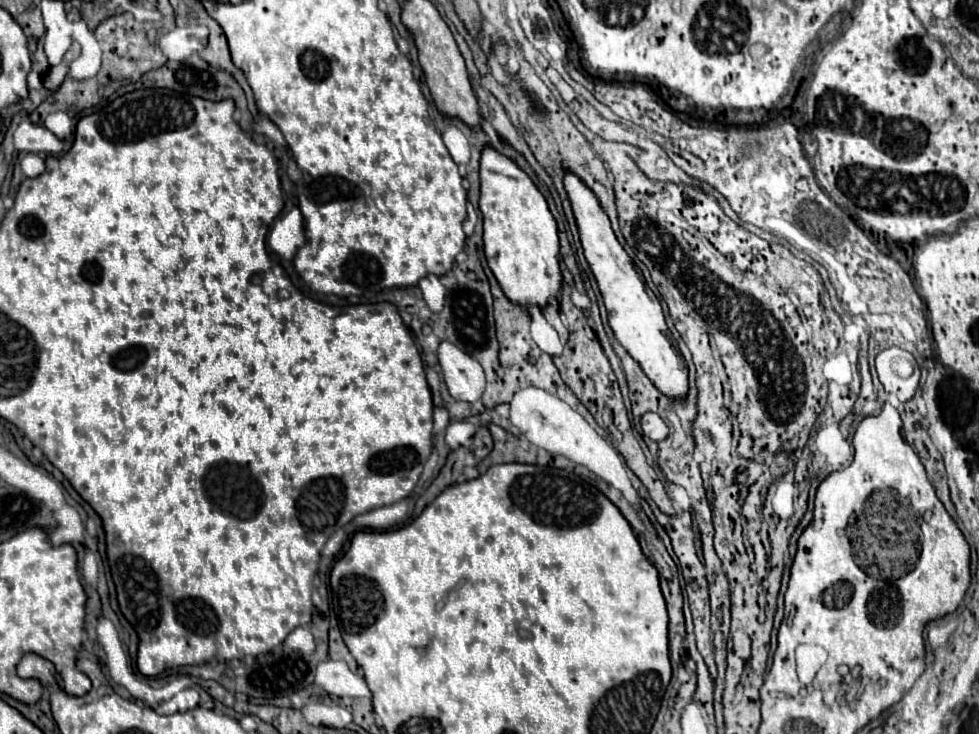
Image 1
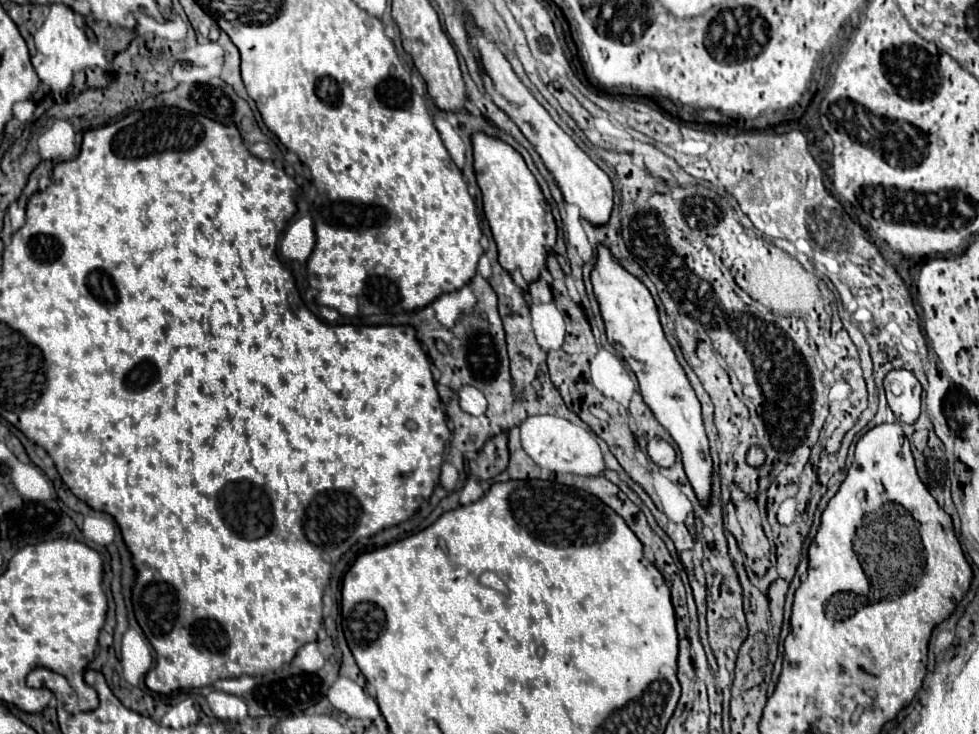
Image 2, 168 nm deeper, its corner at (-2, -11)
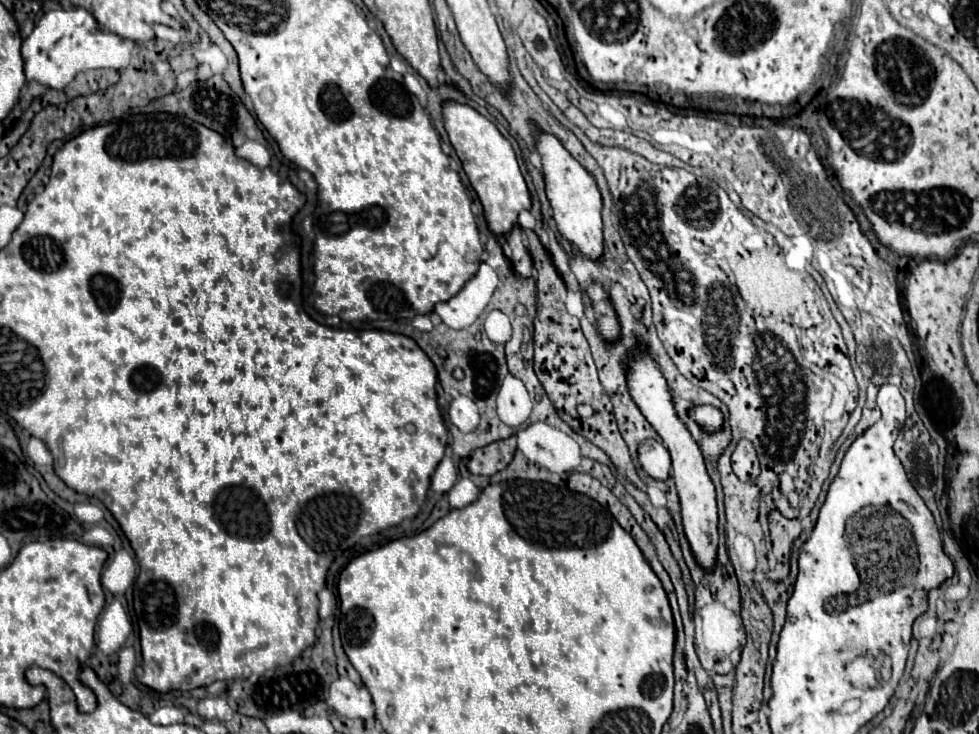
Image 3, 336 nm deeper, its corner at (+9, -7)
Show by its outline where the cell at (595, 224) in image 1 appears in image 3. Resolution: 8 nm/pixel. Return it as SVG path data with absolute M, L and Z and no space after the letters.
M636 349L632 363L628 367L628 389L630 395L634 397L636 405L644 413L644 417L650 421L650 425L658 431L658 435L664 439L664 445L668 447L672 455L672 475L676 481L678 497L680 497L680 507L682 507L682 527L686 533L686 539L690 543L692 555L700 567L706 571L712 571L716 567L716 557L718 557L718 507L716 507L716 493L714 493L714 483L706 471L704 457L688 433L688 429L682 425L678 419L674 405L670 401L670 389L668 383L664 381L664 375L660 373L656 361L646 353Z

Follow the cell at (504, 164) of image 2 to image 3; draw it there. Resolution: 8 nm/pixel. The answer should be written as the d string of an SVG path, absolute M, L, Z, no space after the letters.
M444 101L442 103L442 119L444 127L448 131L450 143L456 149L456 155L462 161L462 167L470 179L470 185L478 193L484 217L488 221L488 227L496 235L508 235L518 221L518 213L522 209L530 209L530 193L526 187L526 181L520 173L516 153L508 139L496 129L492 121L488 121L484 115L480 115L476 109L464 103L456 101Z

